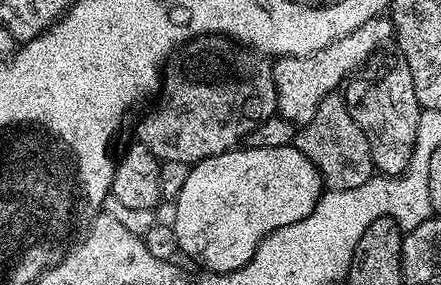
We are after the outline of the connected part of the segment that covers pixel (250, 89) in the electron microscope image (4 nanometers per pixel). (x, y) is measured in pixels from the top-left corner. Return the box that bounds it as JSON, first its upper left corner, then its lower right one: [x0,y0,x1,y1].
[135,35,277,167]

